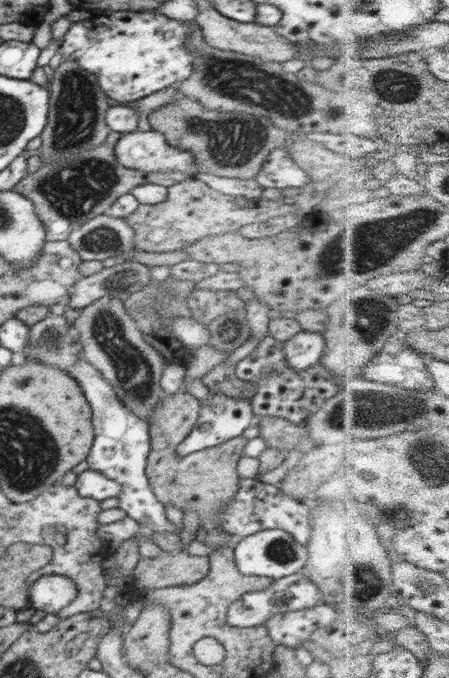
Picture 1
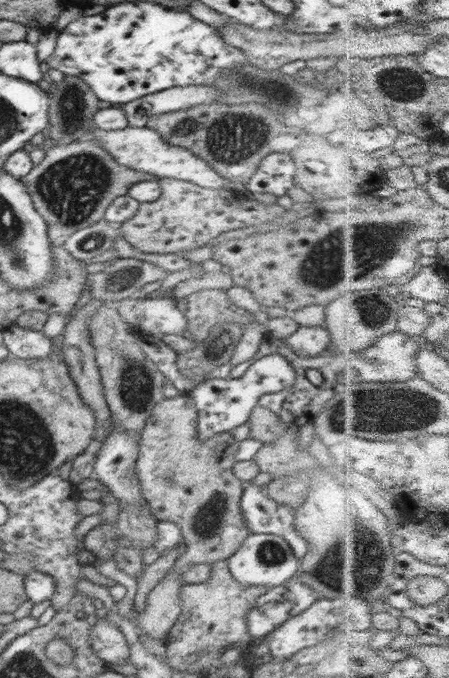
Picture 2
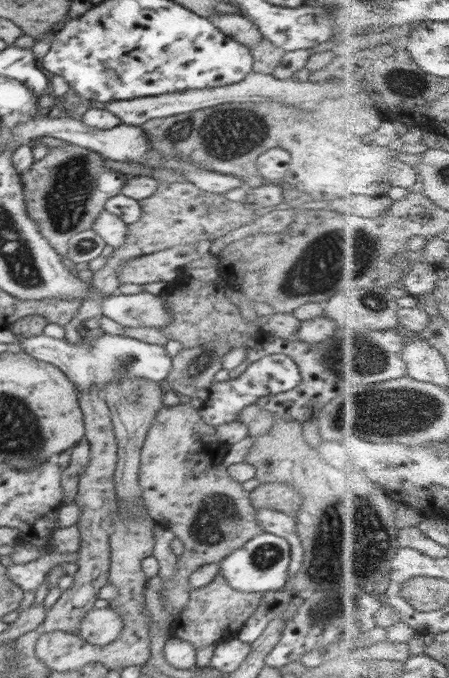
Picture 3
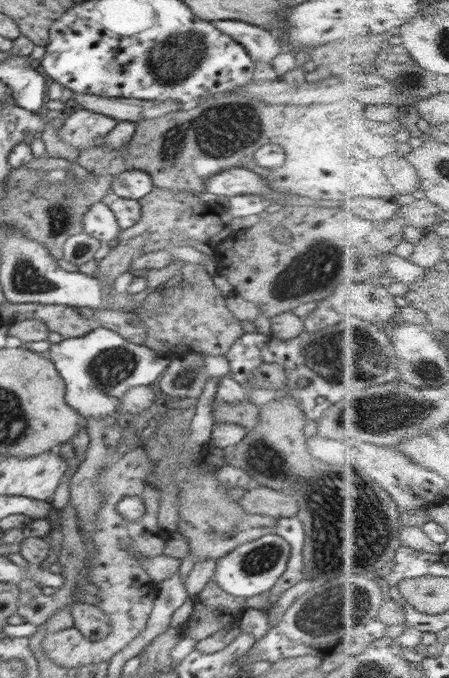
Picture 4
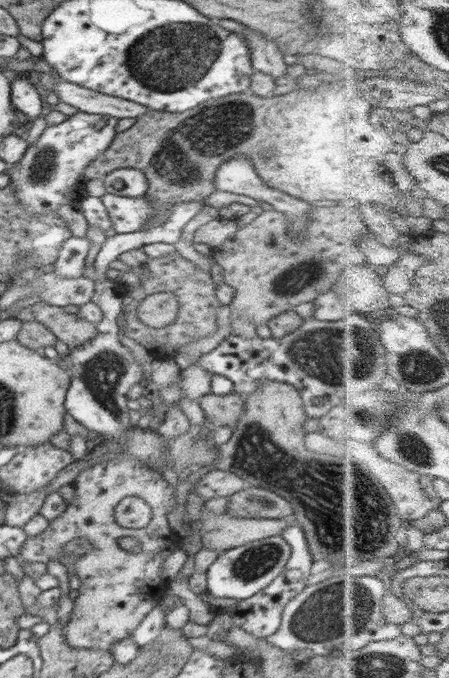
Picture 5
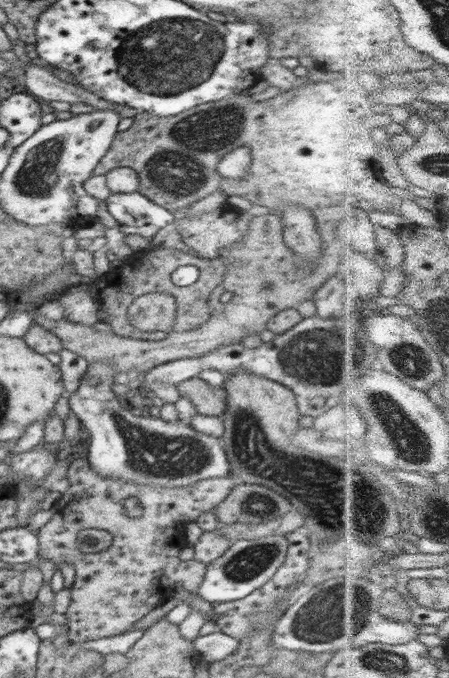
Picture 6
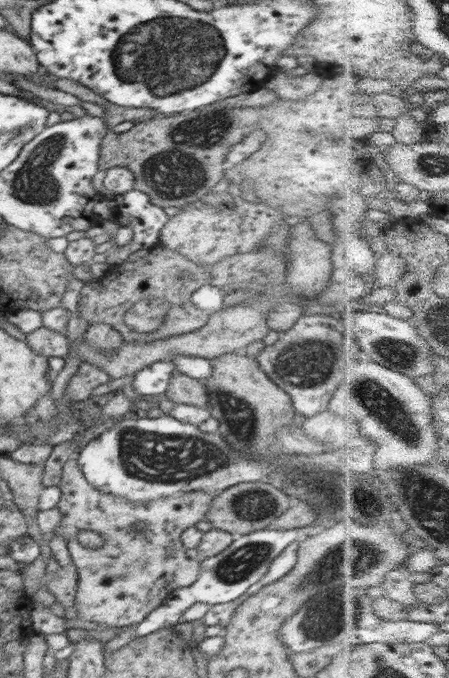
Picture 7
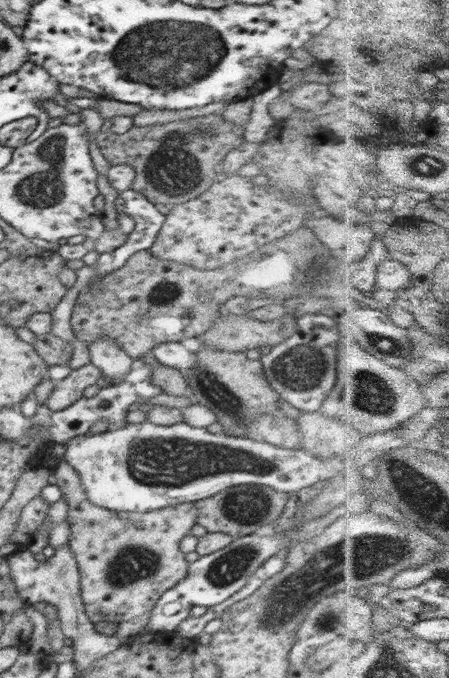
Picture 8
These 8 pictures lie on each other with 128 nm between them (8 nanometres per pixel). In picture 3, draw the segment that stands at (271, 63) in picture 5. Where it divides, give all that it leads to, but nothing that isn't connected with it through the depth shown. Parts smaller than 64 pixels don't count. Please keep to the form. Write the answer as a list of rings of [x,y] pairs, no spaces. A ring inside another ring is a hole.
[[[216,13],[208,18],[224,34],[232,37],[235,41],[248,46],[262,41],[264,36],[250,20],[236,13]]]

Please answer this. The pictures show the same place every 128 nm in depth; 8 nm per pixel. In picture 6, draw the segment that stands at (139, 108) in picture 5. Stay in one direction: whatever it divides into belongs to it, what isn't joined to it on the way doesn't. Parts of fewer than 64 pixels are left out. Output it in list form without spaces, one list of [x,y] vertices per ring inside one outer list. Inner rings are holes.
[[[31,62],[24,63],[27,90],[44,101],[66,102],[92,106],[97,111],[116,109],[118,104],[99,98],[98,95],[75,85],[74,82],[60,80],[47,67]]]

